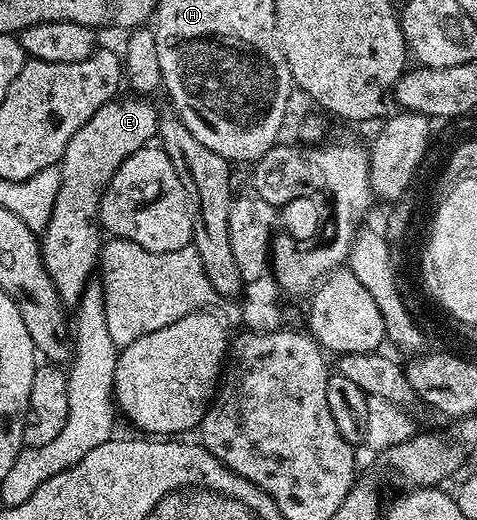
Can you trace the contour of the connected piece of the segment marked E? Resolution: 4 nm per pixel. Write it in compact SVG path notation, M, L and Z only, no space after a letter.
M118 95L108 101L78 133L67 143L59 168L61 186L55 199L47 228L40 238L41 257L45 261L45 270L54 283L61 281L86 282L92 269L98 266L103 244L103 230L99 224L99 200L101 190L113 177L115 171L135 151L146 148L149 141L158 136L159 116L157 109L148 101L148 96Z

